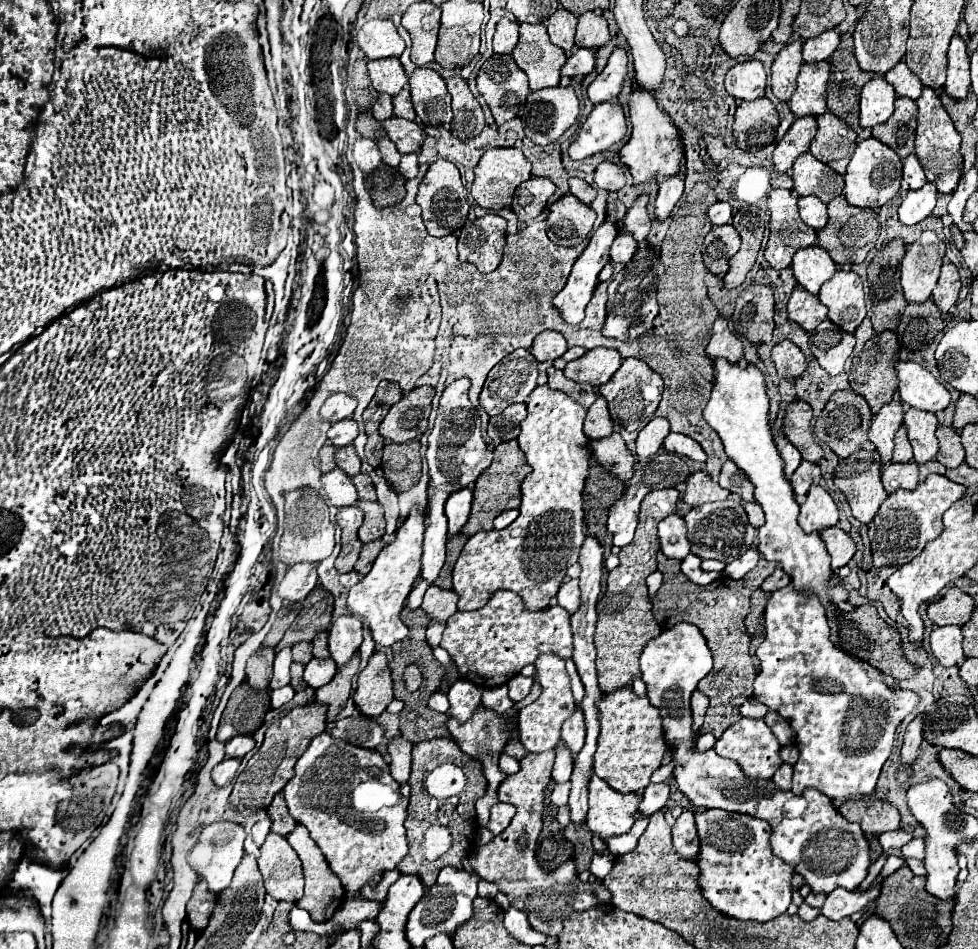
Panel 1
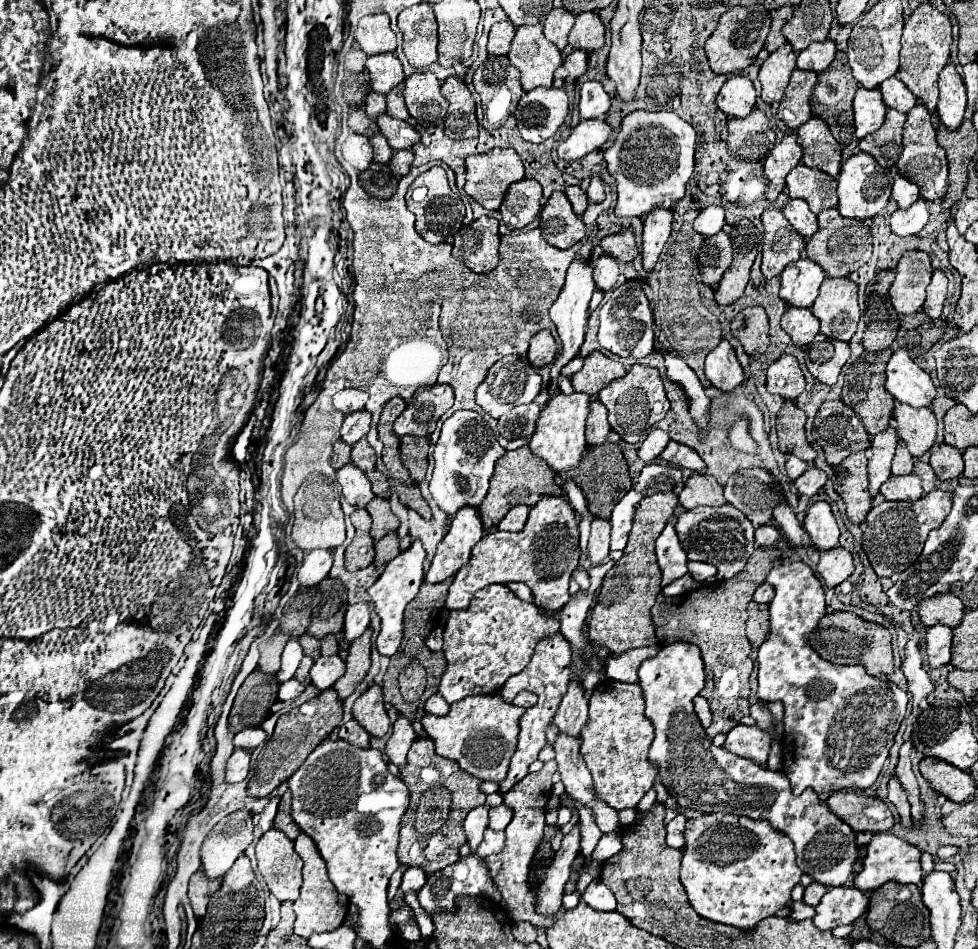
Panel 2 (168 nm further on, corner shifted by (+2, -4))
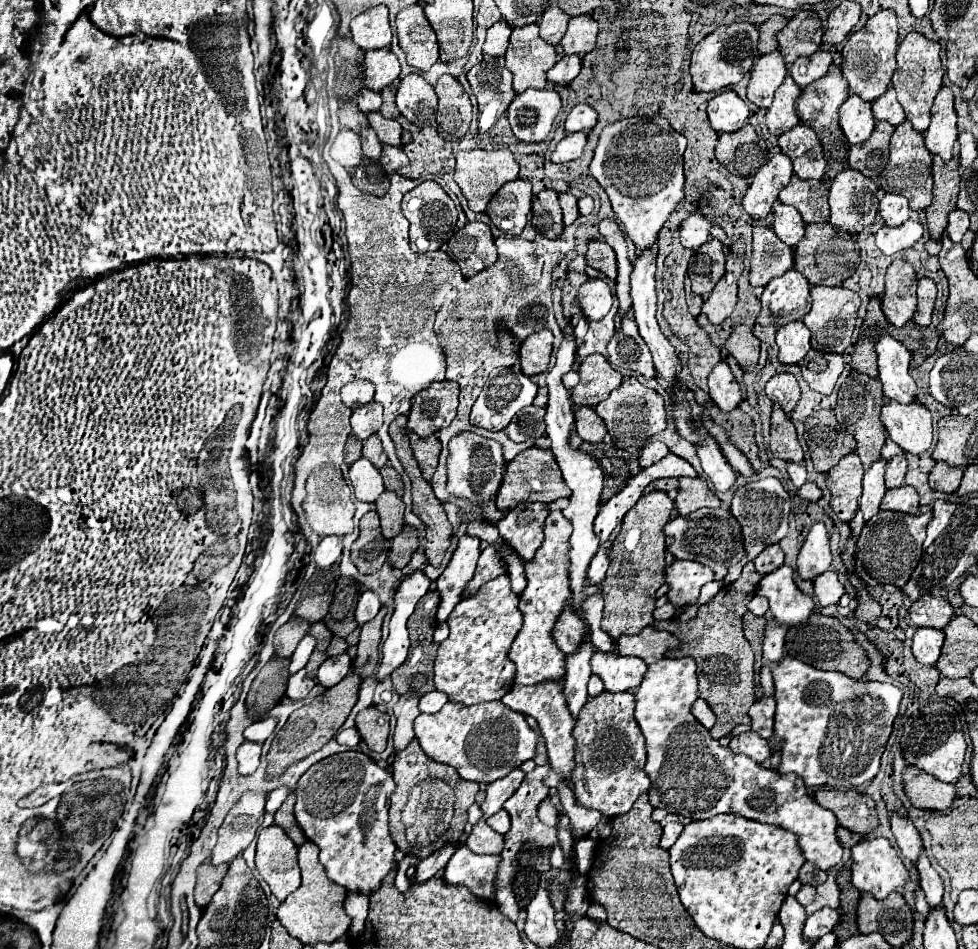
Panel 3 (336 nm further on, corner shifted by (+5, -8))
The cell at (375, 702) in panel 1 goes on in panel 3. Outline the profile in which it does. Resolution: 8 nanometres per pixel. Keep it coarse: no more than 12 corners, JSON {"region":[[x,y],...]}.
{"region":[[361,710],[355,726],[373,752],[383,752],[389,714]]}

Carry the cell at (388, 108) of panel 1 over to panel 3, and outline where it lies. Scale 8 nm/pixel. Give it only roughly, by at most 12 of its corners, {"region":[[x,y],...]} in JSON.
{"region":[[369,88],[359,92],[359,110],[369,114],[381,108],[381,94]]}

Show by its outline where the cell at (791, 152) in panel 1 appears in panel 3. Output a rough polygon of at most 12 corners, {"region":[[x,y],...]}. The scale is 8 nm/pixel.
{"region":[[779,152],[751,178],[743,198],[755,220],[771,212],[791,180],[793,162]]}

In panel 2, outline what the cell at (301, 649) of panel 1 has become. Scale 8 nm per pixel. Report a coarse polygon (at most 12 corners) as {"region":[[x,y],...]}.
{"region":[[310,634],[300,636],[306,656],[320,658],[320,640]]}

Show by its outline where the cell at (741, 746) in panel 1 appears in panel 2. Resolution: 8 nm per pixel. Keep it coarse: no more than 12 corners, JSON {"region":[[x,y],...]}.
{"region":[[734,726],[724,748],[766,766],[770,736],[756,726]]}

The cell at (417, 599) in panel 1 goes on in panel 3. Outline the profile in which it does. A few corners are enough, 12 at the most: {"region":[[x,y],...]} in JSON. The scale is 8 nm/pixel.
{"region":[[465,534],[443,574],[436,614],[447,622],[475,574],[481,540]]}

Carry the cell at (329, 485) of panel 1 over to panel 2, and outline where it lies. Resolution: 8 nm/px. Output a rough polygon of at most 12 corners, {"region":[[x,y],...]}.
{"region":[[340,468],[336,480],[344,500],[358,508],[374,498],[366,472]]}

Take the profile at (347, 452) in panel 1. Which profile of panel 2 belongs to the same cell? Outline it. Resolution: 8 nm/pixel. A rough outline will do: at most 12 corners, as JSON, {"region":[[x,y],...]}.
{"region":[[366,438],[354,444],[352,464],[374,470],[376,454]]}

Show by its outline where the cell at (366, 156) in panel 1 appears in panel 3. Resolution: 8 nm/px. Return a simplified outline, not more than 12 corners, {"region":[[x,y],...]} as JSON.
{"region":[[343,128],[331,146],[331,158],[347,170],[361,164],[361,140]]}

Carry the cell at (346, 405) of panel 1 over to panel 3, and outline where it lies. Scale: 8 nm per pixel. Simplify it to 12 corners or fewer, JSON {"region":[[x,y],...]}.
{"region":[[367,380],[341,388],[341,402],[355,410],[373,400],[375,388]]}

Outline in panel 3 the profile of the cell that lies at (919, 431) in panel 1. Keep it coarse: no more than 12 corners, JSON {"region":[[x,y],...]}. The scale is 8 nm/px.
{"region":[[889,402],[881,422],[909,454],[933,440],[931,412],[921,404]]}

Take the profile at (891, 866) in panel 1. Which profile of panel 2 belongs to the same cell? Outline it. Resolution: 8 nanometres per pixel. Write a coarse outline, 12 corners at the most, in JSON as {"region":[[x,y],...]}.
{"region":[[830,888],[812,922],[852,924],[868,908],[858,888]]}

